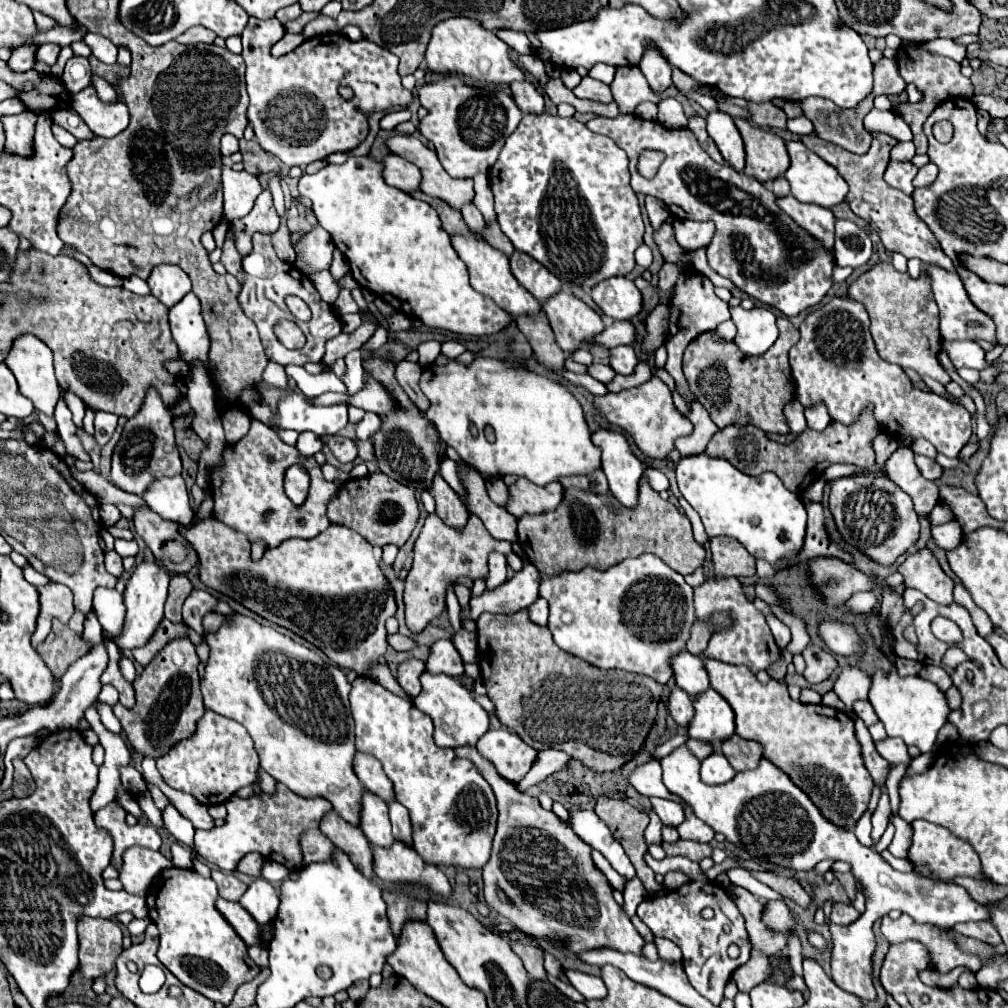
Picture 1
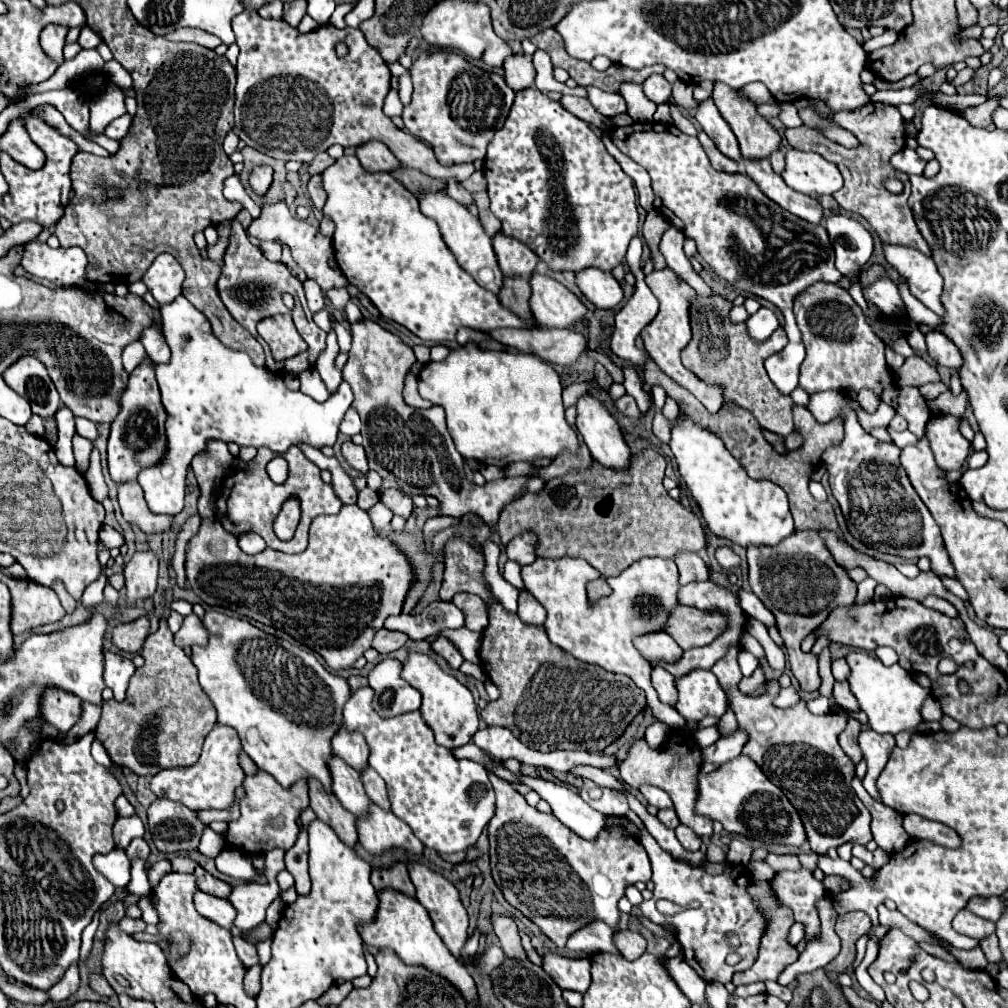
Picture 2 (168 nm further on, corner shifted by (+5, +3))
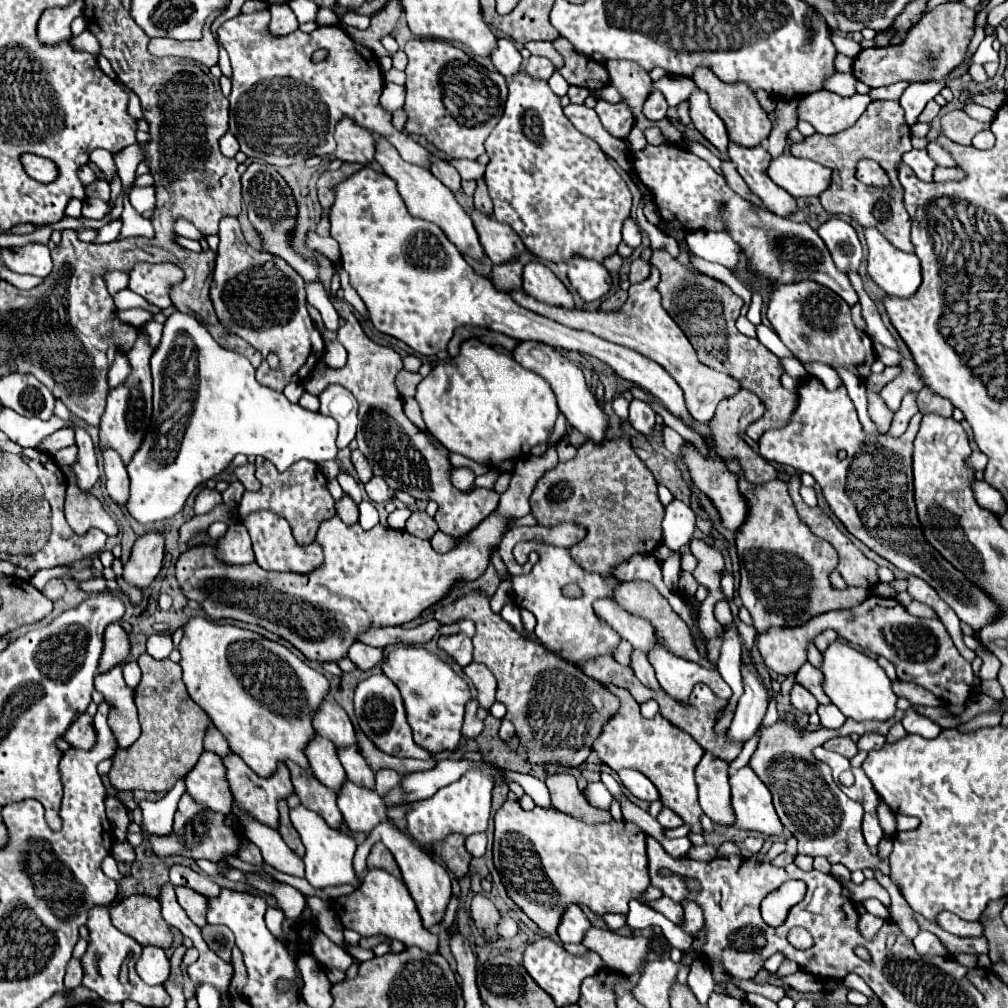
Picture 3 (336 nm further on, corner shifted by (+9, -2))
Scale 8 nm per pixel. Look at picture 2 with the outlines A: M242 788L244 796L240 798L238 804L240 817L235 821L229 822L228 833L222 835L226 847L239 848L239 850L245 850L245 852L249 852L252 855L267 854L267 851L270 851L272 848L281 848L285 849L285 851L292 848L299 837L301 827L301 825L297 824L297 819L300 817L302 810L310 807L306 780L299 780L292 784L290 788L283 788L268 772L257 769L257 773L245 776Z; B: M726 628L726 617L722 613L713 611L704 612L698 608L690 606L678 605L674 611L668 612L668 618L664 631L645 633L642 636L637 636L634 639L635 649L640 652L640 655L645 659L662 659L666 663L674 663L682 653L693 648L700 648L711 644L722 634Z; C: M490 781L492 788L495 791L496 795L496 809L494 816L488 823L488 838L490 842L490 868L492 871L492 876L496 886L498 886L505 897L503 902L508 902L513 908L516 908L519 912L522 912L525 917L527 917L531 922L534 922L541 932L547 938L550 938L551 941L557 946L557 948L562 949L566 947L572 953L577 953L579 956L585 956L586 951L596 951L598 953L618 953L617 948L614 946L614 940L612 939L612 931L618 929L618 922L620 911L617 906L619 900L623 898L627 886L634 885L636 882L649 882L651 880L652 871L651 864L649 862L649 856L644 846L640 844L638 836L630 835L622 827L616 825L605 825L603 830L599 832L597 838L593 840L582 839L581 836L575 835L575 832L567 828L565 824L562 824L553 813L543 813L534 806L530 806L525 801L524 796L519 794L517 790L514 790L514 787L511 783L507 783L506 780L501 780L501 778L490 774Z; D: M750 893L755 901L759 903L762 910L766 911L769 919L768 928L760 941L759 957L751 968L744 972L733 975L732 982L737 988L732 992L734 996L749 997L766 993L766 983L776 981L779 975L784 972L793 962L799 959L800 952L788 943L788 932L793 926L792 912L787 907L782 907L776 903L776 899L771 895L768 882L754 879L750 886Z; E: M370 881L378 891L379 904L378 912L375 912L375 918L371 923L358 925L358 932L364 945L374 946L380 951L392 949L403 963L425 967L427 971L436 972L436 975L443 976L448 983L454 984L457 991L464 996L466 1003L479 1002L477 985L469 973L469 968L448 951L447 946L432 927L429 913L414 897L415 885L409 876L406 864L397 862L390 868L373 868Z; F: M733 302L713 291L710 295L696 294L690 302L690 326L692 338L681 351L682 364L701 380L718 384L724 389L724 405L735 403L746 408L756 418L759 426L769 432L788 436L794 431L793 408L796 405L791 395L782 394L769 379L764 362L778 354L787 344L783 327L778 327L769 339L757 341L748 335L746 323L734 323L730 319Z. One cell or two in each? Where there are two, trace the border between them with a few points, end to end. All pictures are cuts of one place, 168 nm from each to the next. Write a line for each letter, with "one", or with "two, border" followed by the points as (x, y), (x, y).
A: one
B: two, border (664, 631), (674, 641), (684, 650)
C: two, border (613, 929), (600, 919), (593, 919), (576, 930), (566, 940), (566, 946)
D: two, border (765, 983), (763, 981), (755, 981), (741, 984), (737, 987)
E: two, border (378, 891), (385, 887), (392, 887), (403, 894), (413, 897)
F: one

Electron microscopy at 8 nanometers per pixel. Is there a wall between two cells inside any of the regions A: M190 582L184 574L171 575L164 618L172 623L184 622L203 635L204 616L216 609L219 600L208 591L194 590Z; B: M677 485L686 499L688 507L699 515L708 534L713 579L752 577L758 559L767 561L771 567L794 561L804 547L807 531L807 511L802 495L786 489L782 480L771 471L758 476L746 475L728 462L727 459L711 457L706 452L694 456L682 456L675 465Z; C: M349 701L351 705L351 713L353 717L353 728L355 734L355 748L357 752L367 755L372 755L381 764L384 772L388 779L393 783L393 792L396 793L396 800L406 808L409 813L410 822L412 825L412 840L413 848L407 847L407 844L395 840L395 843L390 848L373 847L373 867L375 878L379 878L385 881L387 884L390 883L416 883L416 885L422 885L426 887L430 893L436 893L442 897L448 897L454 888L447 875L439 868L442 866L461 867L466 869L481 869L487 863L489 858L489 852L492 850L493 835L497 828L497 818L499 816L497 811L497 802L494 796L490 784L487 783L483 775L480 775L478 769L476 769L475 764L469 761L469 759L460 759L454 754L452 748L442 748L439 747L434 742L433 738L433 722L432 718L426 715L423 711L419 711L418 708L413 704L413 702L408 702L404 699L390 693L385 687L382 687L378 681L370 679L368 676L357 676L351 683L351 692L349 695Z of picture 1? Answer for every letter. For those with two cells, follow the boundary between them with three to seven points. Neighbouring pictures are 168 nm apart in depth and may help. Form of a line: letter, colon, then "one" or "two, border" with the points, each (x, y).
A: two, border (193, 589), (182, 603), (180, 609), (182, 621)
B: two, border (708, 537), (717, 534), (732, 536), (757, 559)
C: two, border (412, 848), (426, 862), (438, 866)

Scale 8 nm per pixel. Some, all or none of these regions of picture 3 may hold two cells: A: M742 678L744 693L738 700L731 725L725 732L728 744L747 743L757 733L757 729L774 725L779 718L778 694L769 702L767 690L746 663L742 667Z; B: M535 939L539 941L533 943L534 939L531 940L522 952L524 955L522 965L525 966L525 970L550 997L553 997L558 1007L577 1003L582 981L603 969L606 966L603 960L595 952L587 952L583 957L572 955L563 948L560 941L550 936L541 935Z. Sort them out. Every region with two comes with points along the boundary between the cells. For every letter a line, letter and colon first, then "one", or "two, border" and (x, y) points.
A: two, border (770, 702), (758, 725), (759, 728)
B: one

